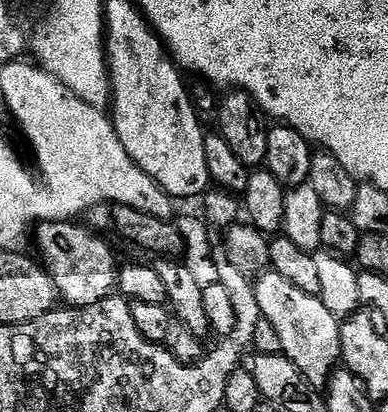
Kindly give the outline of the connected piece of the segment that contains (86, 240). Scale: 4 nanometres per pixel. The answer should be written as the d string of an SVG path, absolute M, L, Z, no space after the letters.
M73 220L69 221L44 221L41 222L37 226L36 229L36 237L38 233L38 249L40 252L42 252L42 257L40 256L41 264L48 270L50 273L50 277L52 280L56 283L56 287L58 288L58 296L61 298L63 302L67 306L76 308L76 309L83 309L84 307L88 307L92 303L100 303L105 297L111 296L115 292L117 283L118 283L118 271L120 268L120 261L117 261L116 258L114 258L114 253L112 250L110 250L110 245L108 242L105 241L102 237L97 237L96 234L93 233L90 229L85 229L84 226L78 225L82 223L75 223Z

